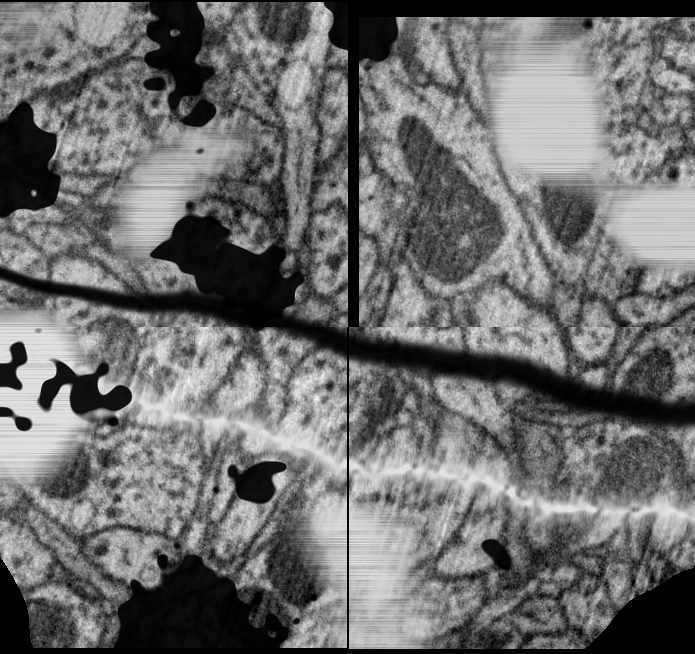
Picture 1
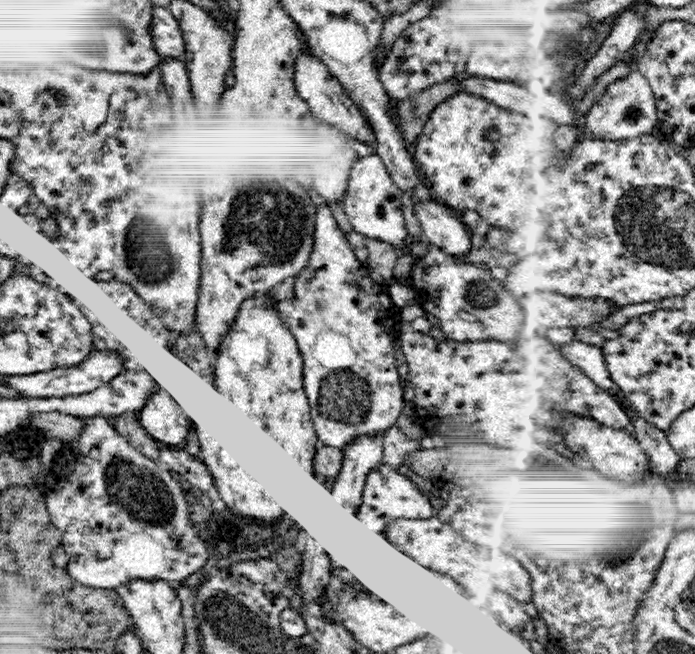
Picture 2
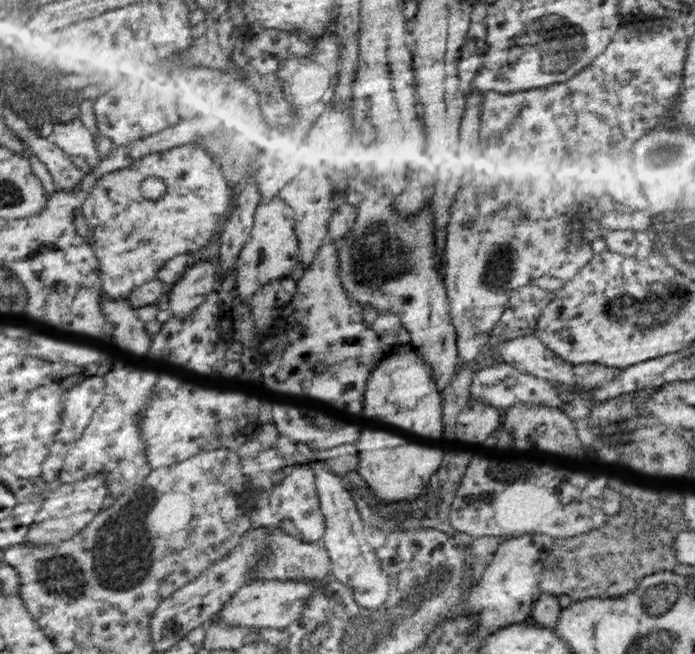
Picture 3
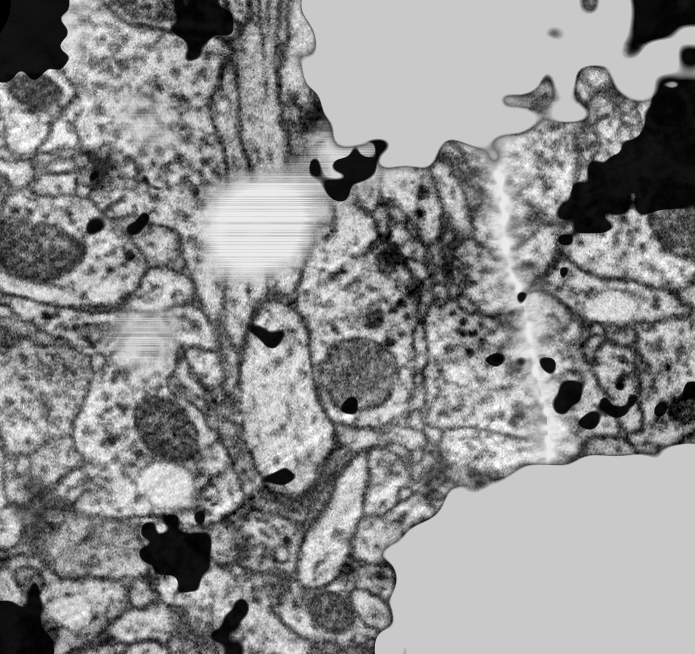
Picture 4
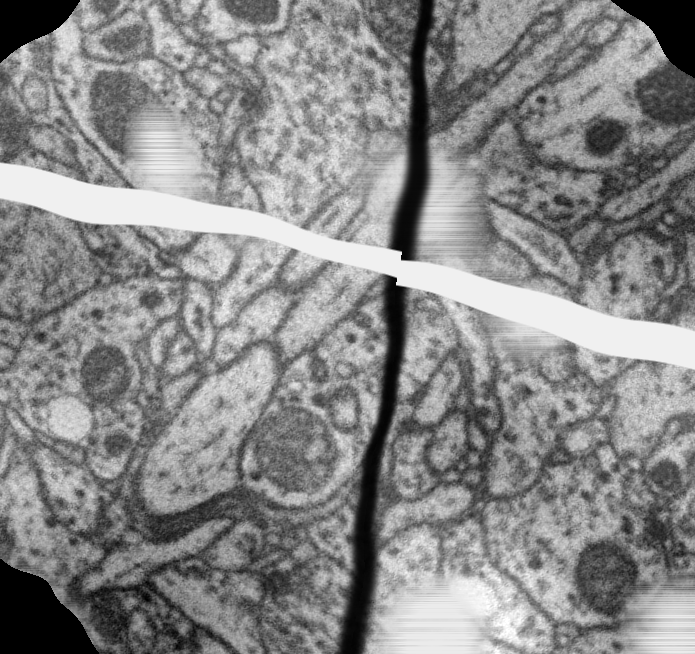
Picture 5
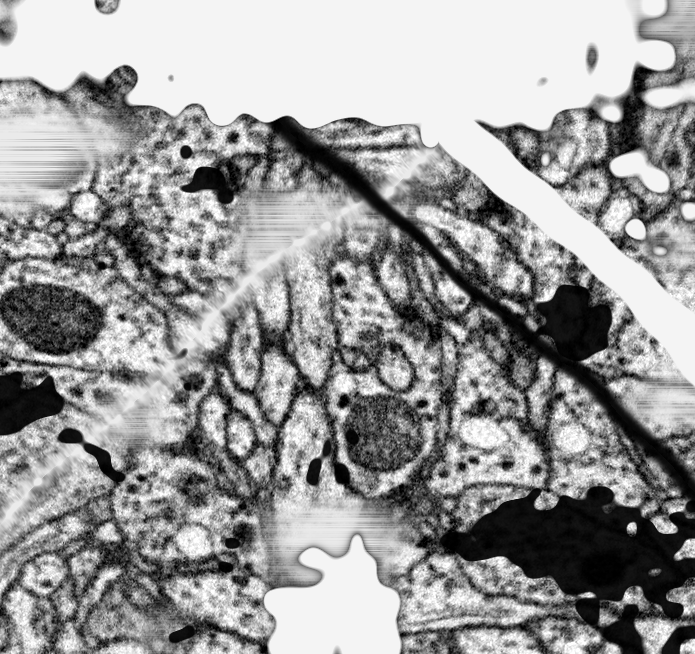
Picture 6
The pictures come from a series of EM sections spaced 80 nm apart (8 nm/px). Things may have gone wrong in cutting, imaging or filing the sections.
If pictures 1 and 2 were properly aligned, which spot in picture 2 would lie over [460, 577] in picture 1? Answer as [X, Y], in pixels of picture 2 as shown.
[395, 641]

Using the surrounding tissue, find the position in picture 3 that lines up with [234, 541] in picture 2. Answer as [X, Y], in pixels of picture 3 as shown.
[424, 503]

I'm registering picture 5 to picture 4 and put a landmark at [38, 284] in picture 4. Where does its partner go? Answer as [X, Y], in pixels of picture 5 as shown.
[112, 145]

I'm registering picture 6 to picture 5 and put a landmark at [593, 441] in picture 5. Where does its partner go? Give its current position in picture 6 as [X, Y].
[630, 206]

